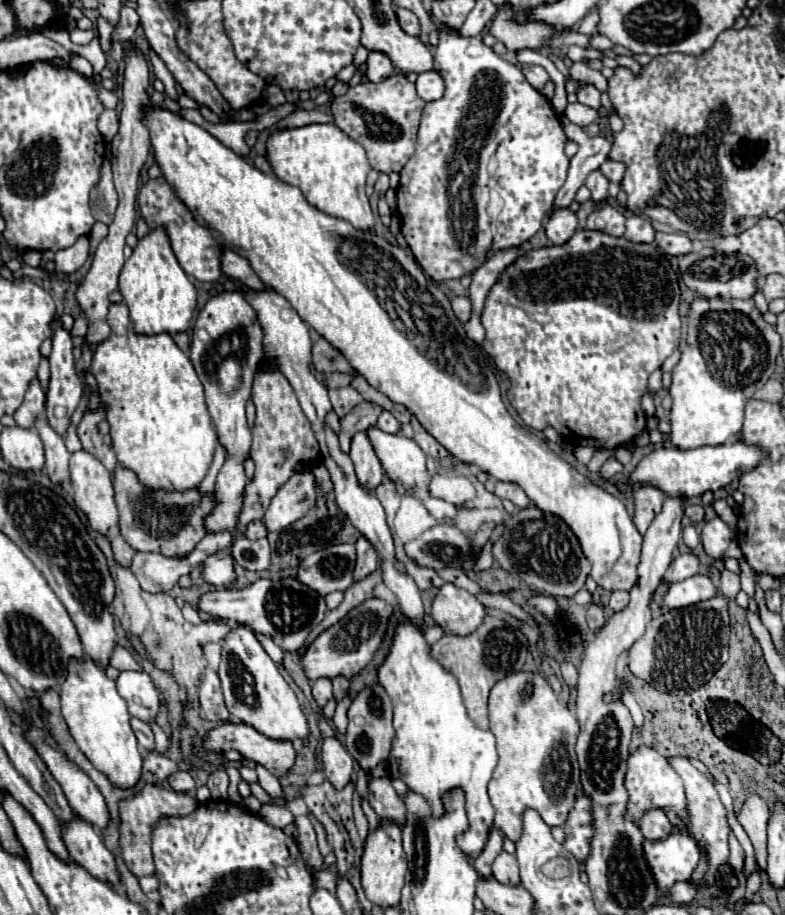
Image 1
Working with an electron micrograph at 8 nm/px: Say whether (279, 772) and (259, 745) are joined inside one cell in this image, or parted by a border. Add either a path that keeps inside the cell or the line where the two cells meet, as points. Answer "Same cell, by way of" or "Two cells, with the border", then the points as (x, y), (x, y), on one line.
Same cell, by way of (275, 755)

